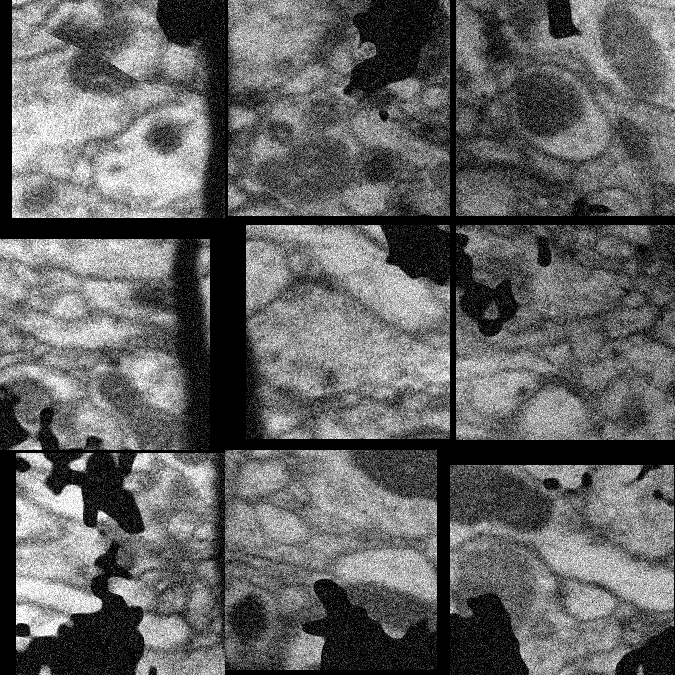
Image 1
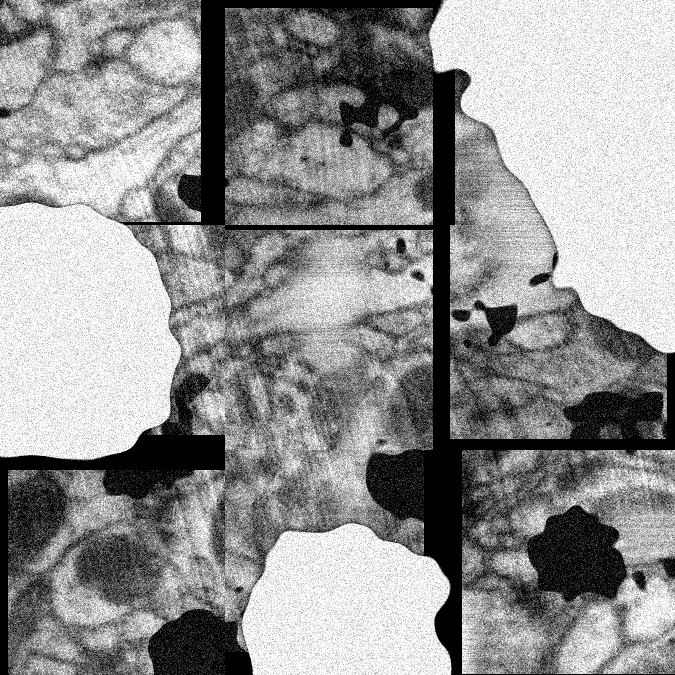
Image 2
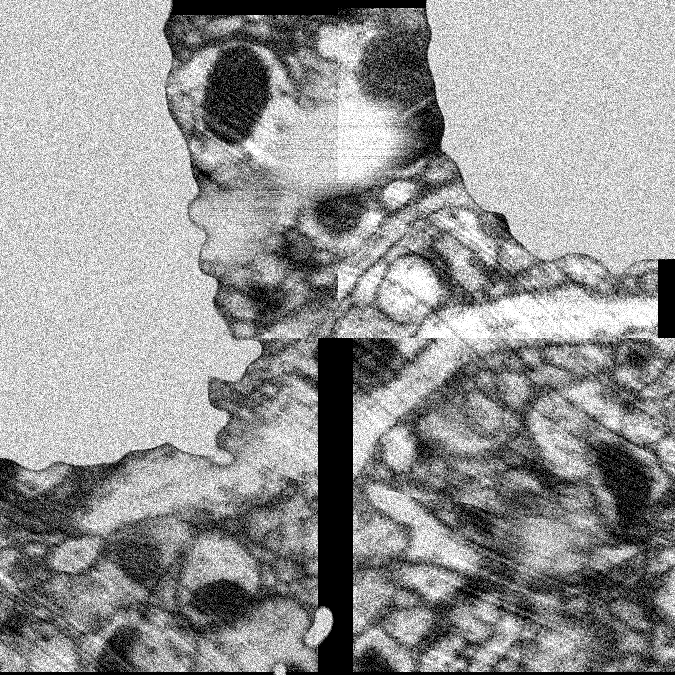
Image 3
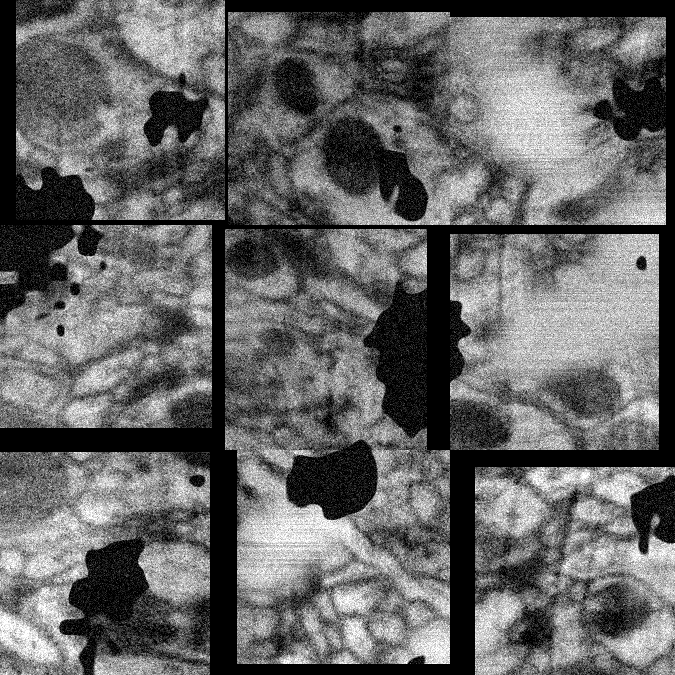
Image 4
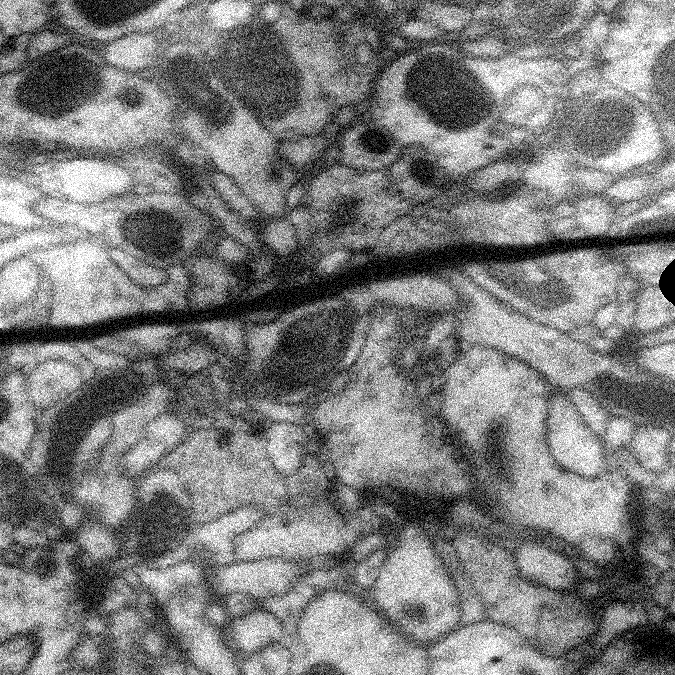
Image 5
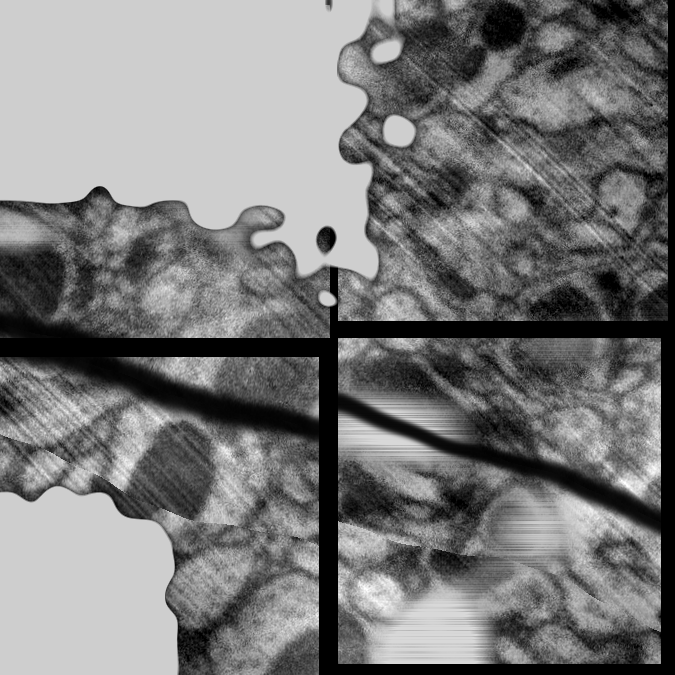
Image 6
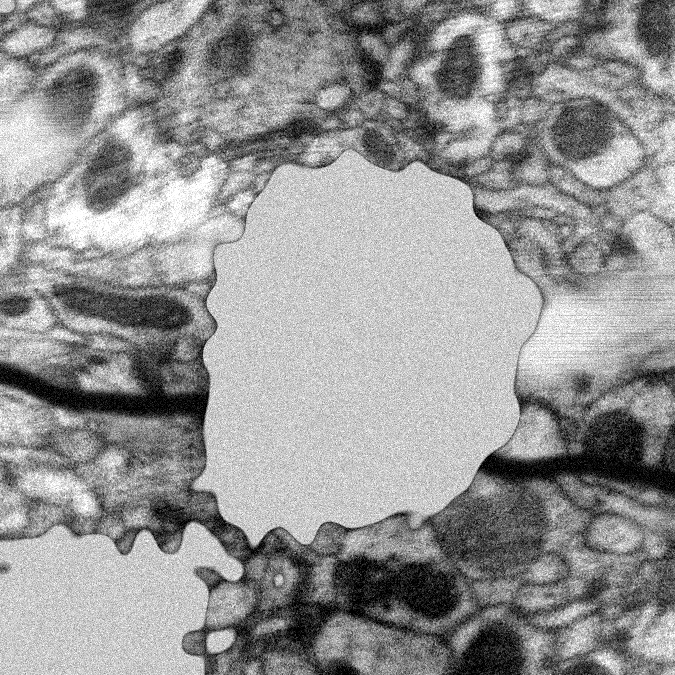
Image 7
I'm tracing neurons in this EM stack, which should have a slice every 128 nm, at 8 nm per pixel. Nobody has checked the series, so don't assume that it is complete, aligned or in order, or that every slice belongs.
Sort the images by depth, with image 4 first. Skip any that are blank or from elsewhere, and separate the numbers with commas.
4, 7, 1, 2, 3, 5, 6

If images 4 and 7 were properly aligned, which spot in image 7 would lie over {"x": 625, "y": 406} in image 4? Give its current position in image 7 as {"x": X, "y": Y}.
{"x": 609, "y": 390}

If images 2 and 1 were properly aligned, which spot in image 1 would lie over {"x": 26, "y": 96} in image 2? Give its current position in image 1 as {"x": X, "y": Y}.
{"x": 389, "y": 333}

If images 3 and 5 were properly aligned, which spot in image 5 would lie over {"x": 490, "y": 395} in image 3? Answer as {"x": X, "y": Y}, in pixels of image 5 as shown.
{"x": 197, "y": 388}

